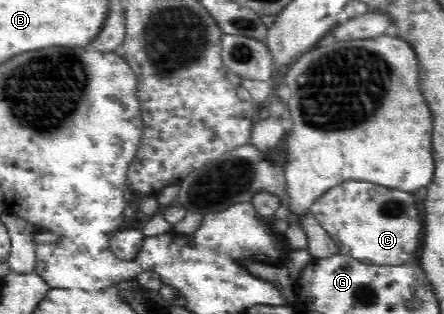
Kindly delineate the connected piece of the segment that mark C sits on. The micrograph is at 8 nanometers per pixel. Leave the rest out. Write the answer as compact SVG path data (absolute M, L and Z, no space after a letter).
M344 180L319 196L309 214L337 243L338 252L353 259L376 265L400 265L417 258L423 224L415 196L409 192L391 192L391 188L364 180Z

